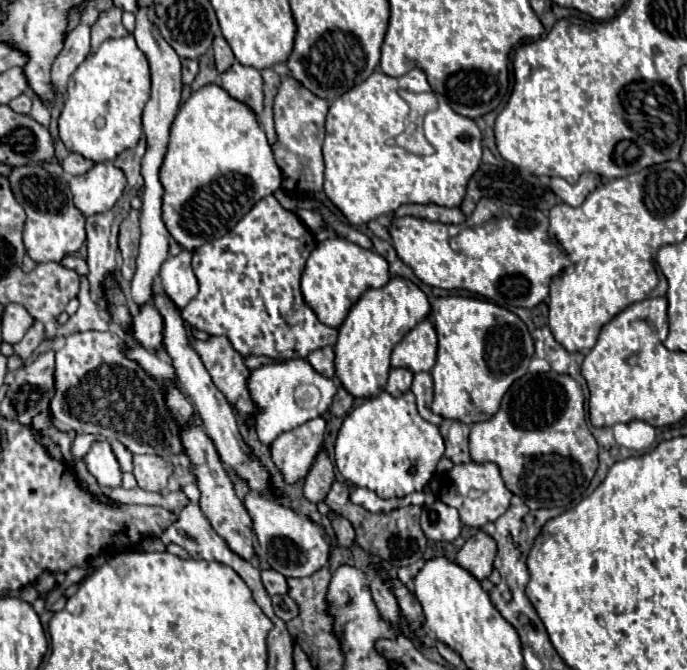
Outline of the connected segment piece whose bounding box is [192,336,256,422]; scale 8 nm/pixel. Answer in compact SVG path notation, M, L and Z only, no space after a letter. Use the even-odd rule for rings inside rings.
M210 336L206 342L194 340L192 346L210 372L212 382L224 392L228 402L234 404L238 412L248 418L248 422L252 422L256 406L250 400L246 386L250 370L244 366L244 358L222 336Z

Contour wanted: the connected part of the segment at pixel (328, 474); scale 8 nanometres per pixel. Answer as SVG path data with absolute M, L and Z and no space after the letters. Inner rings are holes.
M320 452L316 462L312 464L308 476L306 476L306 484L304 484L304 496L310 502L320 502L328 496L328 490L334 482L334 466L328 460L326 452Z

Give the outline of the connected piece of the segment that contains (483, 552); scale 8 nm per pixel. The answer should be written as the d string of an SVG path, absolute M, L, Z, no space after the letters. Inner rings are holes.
M480 530L478 534L466 540L466 544L458 550L454 562L464 570L468 570L480 582L490 576L494 556L496 556L496 542Z

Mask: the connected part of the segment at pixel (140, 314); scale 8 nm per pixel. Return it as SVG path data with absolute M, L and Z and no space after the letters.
M152 304L138 306L132 314L132 342L140 342L146 350L162 350L162 318Z

